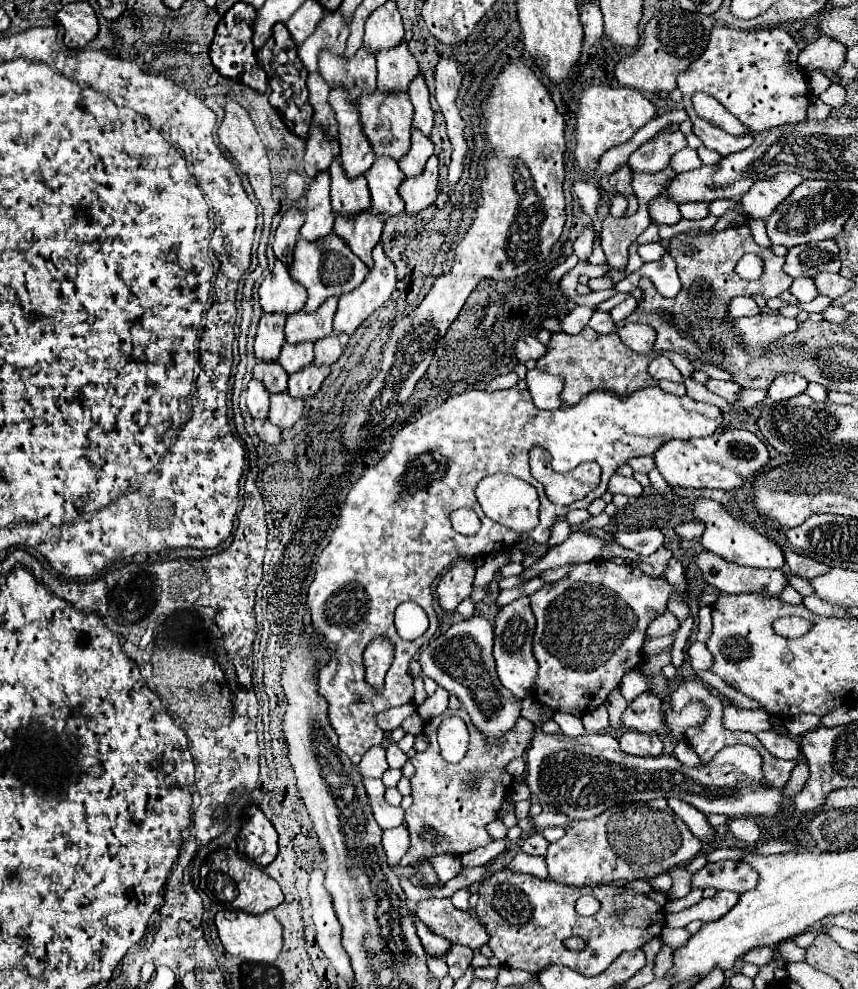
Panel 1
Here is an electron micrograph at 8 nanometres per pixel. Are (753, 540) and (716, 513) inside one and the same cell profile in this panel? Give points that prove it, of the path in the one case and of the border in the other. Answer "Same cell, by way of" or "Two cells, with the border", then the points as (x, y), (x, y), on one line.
Same cell, by way of (734, 530)

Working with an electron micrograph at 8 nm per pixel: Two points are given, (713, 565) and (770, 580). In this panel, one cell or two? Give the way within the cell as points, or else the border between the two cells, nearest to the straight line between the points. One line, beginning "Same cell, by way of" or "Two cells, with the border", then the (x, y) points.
Same cell, by way of (743, 571)

